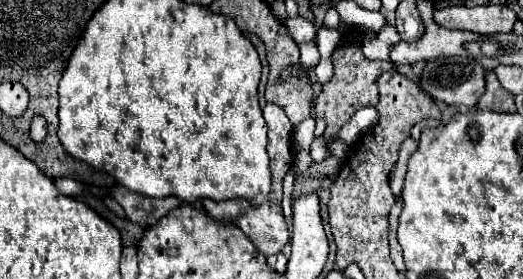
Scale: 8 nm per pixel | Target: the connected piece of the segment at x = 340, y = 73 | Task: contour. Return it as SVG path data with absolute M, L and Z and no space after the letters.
M355 33L345 35L345 39L351 39L353 45L339 47L333 51L333 65L335 65L333 81L329 81L329 85L323 85L321 95L315 99L315 117L321 117L327 121L325 135L337 133L351 119L351 115L357 109L367 107L367 105L377 105L377 101L379 101L377 79L381 73L385 73L385 69L393 69L391 61L367 59L359 49L359 41L357 41Z

